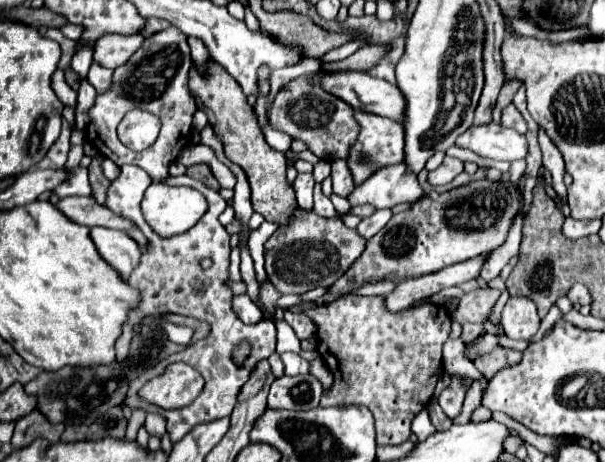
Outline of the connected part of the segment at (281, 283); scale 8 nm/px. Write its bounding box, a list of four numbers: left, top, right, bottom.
[265,208,365,294]

